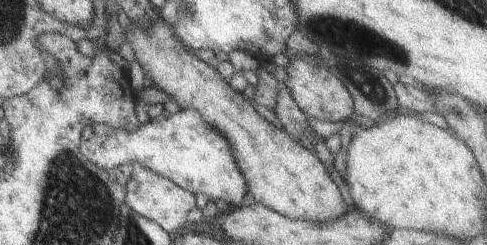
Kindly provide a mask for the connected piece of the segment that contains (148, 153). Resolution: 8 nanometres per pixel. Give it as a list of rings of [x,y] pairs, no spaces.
[[[182,109],[162,121],[155,118],[140,125],[134,131],[122,131],[122,129],[113,128],[108,124],[89,125],[82,131],[79,150],[90,163],[97,165],[100,169],[114,169],[119,165],[134,163],[134,166],[150,169],[152,173],[158,173],[158,175],[174,181],[176,185],[186,191],[192,191],[194,194],[205,193],[209,199],[222,199],[222,201],[230,203],[233,208],[241,205],[242,199],[248,192],[246,177],[242,177],[242,171],[238,169],[234,151],[230,149],[226,137],[222,137],[222,133],[218,133],[218,129],[212,129],[210,125],[206,125],[206,121],[194,109]]]

